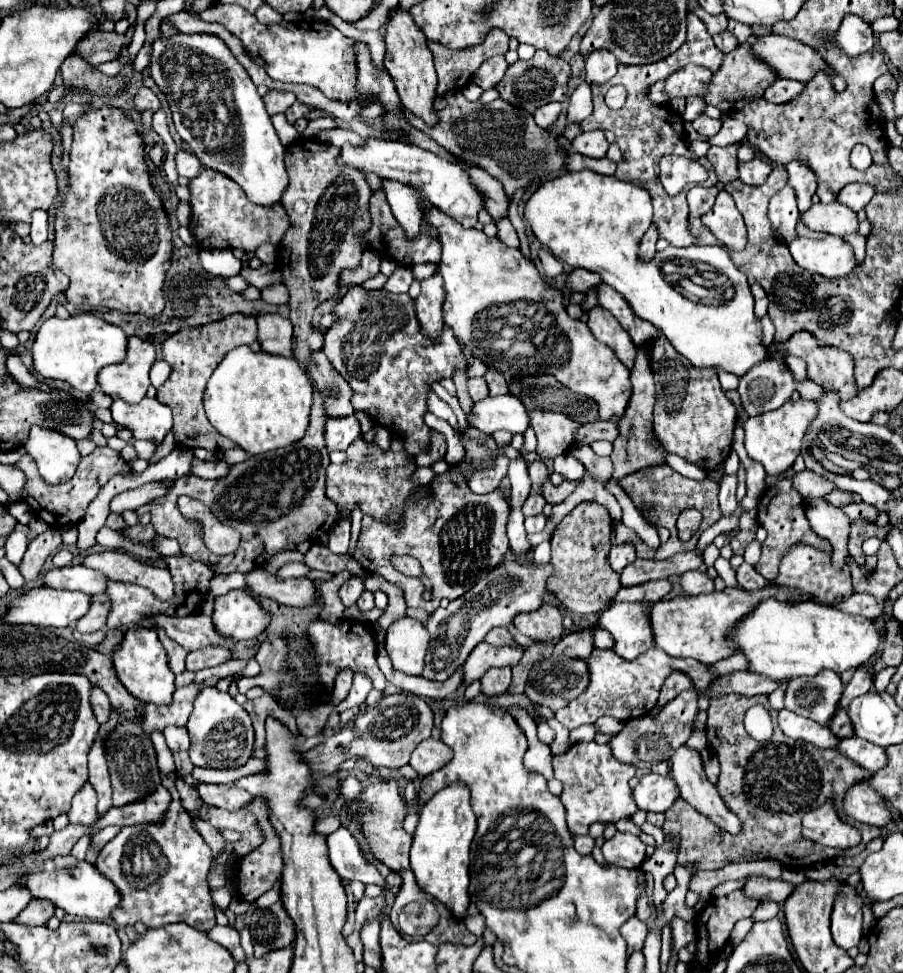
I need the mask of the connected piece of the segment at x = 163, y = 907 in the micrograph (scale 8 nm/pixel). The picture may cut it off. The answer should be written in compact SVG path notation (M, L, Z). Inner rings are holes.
M172 800L164 818L154 824L136 824L136 826L124 826L100 852L96 860L96 868L102 870L108 880L116 884L116 888L122 894L122 904L120 910L114 910L112 920L120 926L134 926L136 922L146 924L146 928L160 928L164 924L172 922L186 922L188 926L196 930L210 930L216 926L216 916L214 916L214 904L210 896L210 888L206 884L206 876L212 864L212 850L206 844L206 840L198 834L194 828L194 820L186 810L182 808L180 800ZM136 834L150 834L152 840L160 846L160 852L168 858L168 870L166 874L150 884L144 890L132 888L122 872L122 856L124 856L124 846L130 836Z

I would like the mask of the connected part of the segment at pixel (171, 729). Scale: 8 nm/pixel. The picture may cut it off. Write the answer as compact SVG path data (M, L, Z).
M168 726L164 730L166 736L166 744L172 752L182 752L190 748L190 740L188 740L188 732L186 728L178 728L178 726Z

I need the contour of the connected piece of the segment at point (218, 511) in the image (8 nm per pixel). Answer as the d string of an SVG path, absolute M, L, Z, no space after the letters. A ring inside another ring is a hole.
M314 394L314 404L310 412L310 424L302 440L292 446L284 446L272 450L268 454L256 454L248 460L230 466L230 472L218 480L204 480L196 476L182 476L174 482L172 490L164 498L156 498L142 508L138 514L164 514L164 534L168 538L178 540L182 552L190 558L196 558L210 566L214 574L230 574L230 572L250 572L254 568L266 566L272 556L284 550L296 550L296 546L304 540L314 542L322 534L328 534L338 518L336 504L326 496L326 466L330 464L328 450L324 446L324 420L326 414L322 410L322 398ZM186 494L204 502L218 520L236 528L242 534L240 548L230 556L212 554L204 540L202 530L192 526L182 512L178 510L176 500Z

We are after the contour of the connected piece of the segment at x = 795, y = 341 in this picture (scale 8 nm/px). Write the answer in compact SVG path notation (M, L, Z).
M798 332L796 336L792 336L784 346L780 348L770 348L772 350L772 358L780 360L782 362L782 356L784 352L788 354L794 354L794 356L800 356L806 366L808 366L808 378L816 384L820 384L822 388L828 386L832 388L842 400L850 400L856 396L856 382L854 382L854 362L852 362L852 356L836 346L822 346L818 344L818 340L810 334L810 332Z

